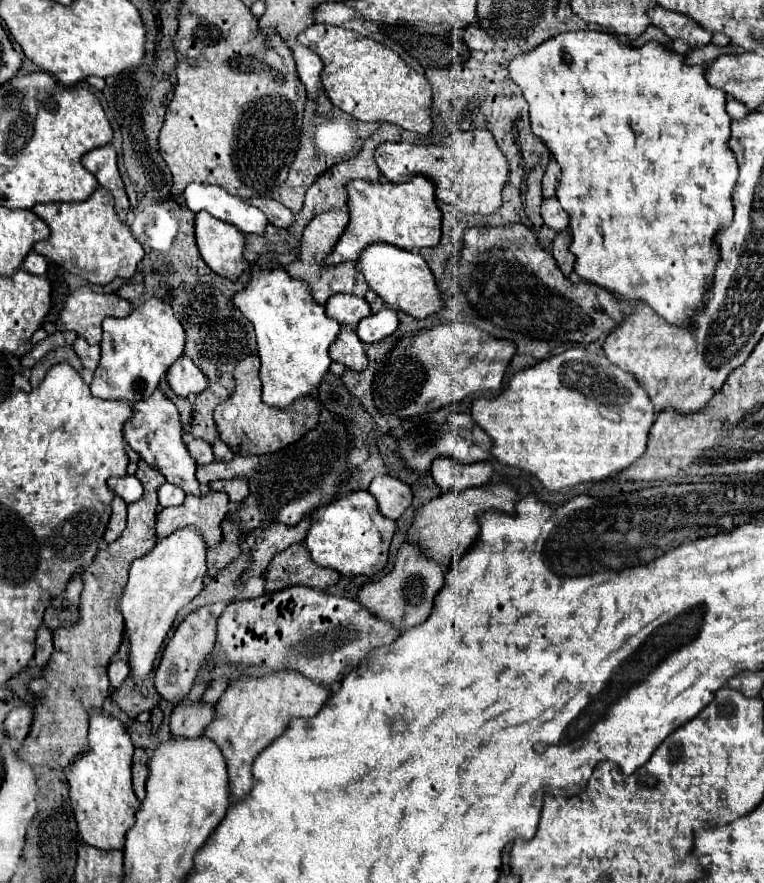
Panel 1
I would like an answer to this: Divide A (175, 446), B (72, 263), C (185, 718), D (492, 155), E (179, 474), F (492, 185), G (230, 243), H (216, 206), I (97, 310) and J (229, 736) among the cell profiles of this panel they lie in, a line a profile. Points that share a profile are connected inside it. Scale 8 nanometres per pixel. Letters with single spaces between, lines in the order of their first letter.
A E
B
C
D F
G
H
I
J

